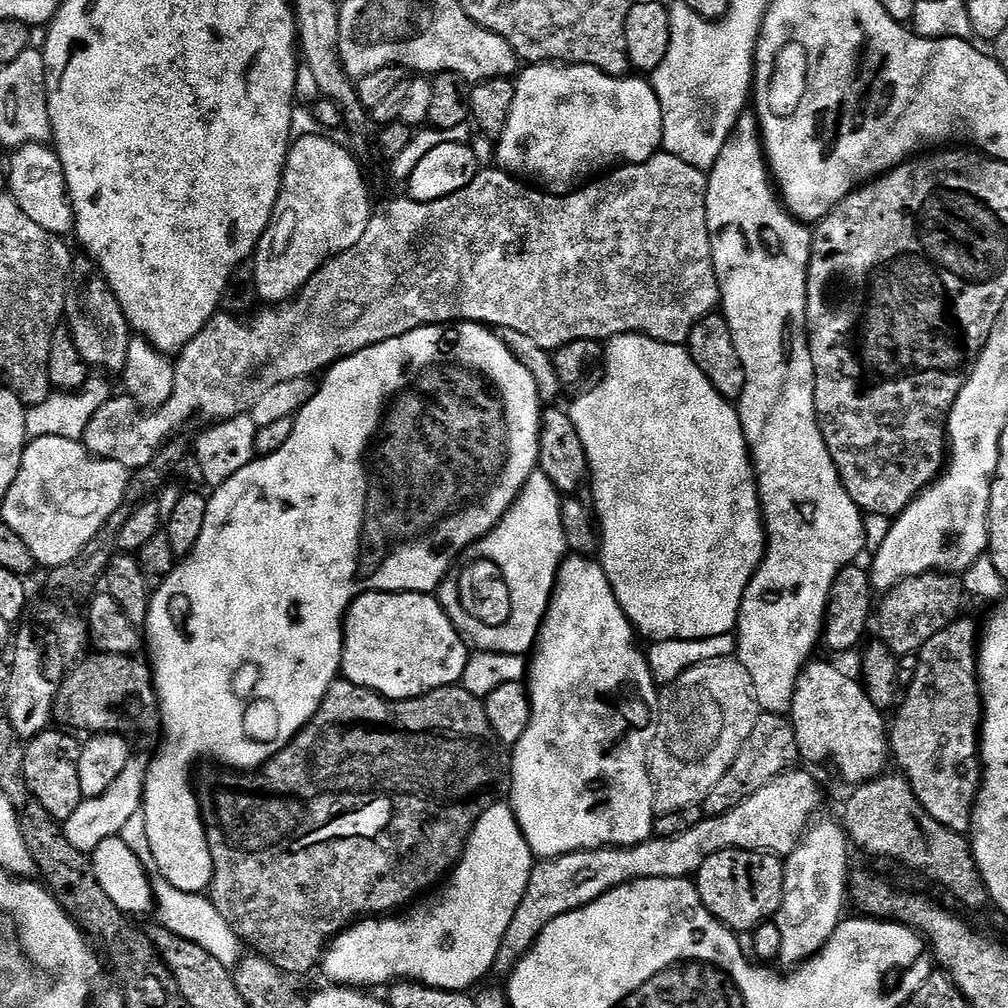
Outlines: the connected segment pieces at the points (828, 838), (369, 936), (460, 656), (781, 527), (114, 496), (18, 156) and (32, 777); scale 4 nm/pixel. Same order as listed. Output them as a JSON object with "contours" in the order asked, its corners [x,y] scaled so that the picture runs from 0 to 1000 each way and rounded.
{"contours":[[[[809,814],[799,822],[788,844],[779,850],[777,879],[778,896],[768,910],[776,930],[773,955],[786,960],[806,951],[817,940],[835,915],[840,896],[841,841],[843,834],[834,816]]],[[[490,797],[472,813],[464,836],[460,838],[460,846],[453,853],[452,860],[448,862],[439,880],[433,883],[438,885],[430,884],[422,897],[414,896],[409,899],[414,901],[406,900],[400,907],[389,907],[384,911],[358,911],[346,917],[321,941],[319,961],[333,978],[385,978],[390,974],[404,973],[408,969],[405,967],[415,963],[417,956],[430,956],[440,964],[461,964],[465,974],[472,976],[484,963],[489,963],[502,919],[506,919],[522,887],[529,860],[528,841],[516,824],[511,806],[503,797]]],[[[360,587],[341,608],[341,648],[337,658],[340,674],[385,694],[406,694],[443,679],[455,680],[465,650],[465,640],[441,609],[436,594],[424,587]]],[[[738,113],[730,120],[730,125],[722,135],[720,145],[716,145],[716,153],[708,161],[708,165],[701,172],[702,191],[700,192],[700,220],[702,228],[706,231],[706,259],[710,275],[714,281],[714,302],[716,313],[721,317],[728,343],[732,347],[732,355],[738,364],[740,383],[738,390],[732,398],[732,408],[736,419],[736,429],[742,439],[742,447],[749,461],[750,478],[753,484],[754,504],[757,508],[757,517],[761,529],[761,547],[758,556],[746,570],[746,574],[739,583],[738,592],[735,594],[734,607],[730,615],[728,630],[730,632],[730,644],[732,654],[736,662],[742,666],[745,686],[748,688],[750,697],[758,706],[769,706],[771,708],[782,708],[785,704],[786,689],[789,687],[790,674],[793,673],[795,664],[807,654],[806,646],[815,635],[815,624],[819,618],[821,605],[821,590],[825,584],[829,570],[834,565],[844,561],[858,547],[857,539],[857,515],[853,504],[839,490],[839,482],[835,482],[831,466],[823,454],[823,446],[815,435],[815,427],[810,418],[810,400],[808,399],[808,387],[810,386],[810,368],[802,342],[802,261],[806,251],[807,227],[801,221],[795,220],[778,205],[767,180],[764,178],[764,168],[760,162],[760,156],[754,138],[754,128],[749,114]]],[[[29,436],[18,474],[14,474],[10,486],[2,493],[2,518],[30,542],[37,561],[57,563],[75,556],[83,542],[103,525],[109,510],[124,503],[128,475],[129,465],[121,462],[121,458],[92,452],[78,437]]],[[[25,143],[11,152],[12,167],[7,168],[7,189],[13,198],[30,216],[30,220],[38,220],[55,234],[66,235],[72,229],[71,199],[67,197],[67,186],[62,169],[60,156],[51,146],[42,143]]],[[[47,722],[27,735],[23,750],[23,768],[31,787],[58,815],[65,815],[77,802],[83,791],[77,772],[77,756],[80,754],[80,737],[70,727]]]]}

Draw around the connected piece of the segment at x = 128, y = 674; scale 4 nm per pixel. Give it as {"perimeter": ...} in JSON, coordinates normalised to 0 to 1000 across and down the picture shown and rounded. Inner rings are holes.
{"perimeter":[[[95,647],[74,658],[63,672],[67,678],[67,690],[54,695],[53,713],[63,721],[75,726],[85,724],[89,728],[125,728],[133,721],[140,721],[145,726],[156,725],[159,710],[154,672],[148,660],[135,654],[139,653]]]}

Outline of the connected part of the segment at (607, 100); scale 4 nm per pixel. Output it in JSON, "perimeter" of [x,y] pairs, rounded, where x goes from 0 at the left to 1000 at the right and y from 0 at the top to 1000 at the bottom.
{"perimeter":[[[541,62],[524,63],[521,68],[511,76],[506,117],[492,147],[492,159],[496,162],[493,164],[505,175],[519,177],[525,184],[541,190],[559,192],[580,177],[590,176],[612,165],[636,163],[656,150],[659,142],[657,105],[642,78],[631,73],[606,75],[596,67],[580,63]]]}

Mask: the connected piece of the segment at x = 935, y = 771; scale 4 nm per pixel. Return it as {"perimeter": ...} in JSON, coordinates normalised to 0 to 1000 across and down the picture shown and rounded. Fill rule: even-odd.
{"perimeter":[[[956,614],[942,616],[913,643],[901,688],[896,688],[888,703],[889,715],[883,718],[883,746],[905,787],[923,812],[953,827],[964,820],[964,802],[974,773],[970,619],[968,623],[966,616]]]}

